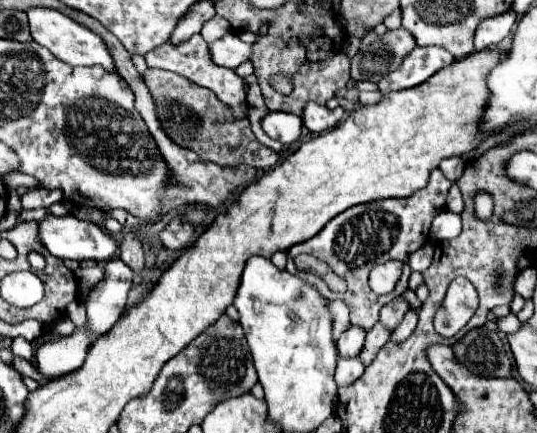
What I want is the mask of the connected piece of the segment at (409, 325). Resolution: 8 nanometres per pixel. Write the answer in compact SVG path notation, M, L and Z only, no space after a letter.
M411 308L411 310L405 314L403 322L401 322L401 324L395 328L395 332L391 334L391 340L395 340L395 342L403 342L403 340L415 330L417 320L419 320L419 312L417 312L415 308Z

